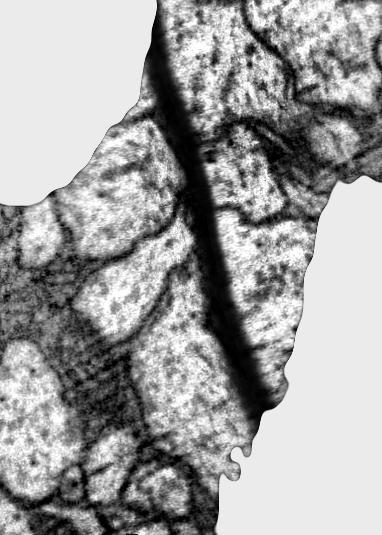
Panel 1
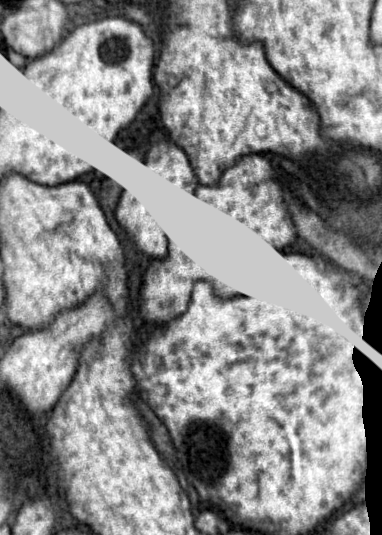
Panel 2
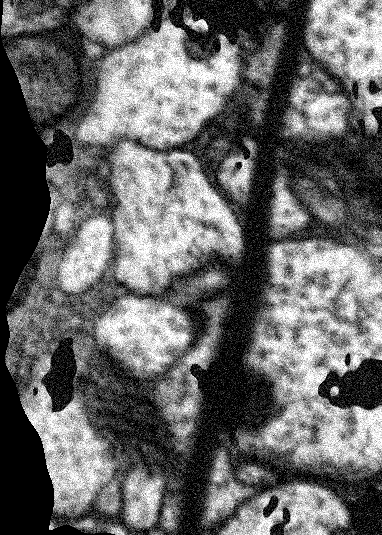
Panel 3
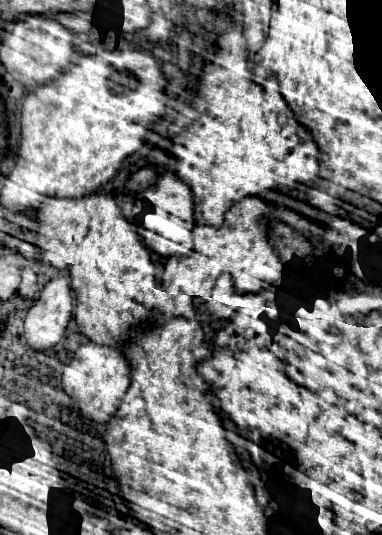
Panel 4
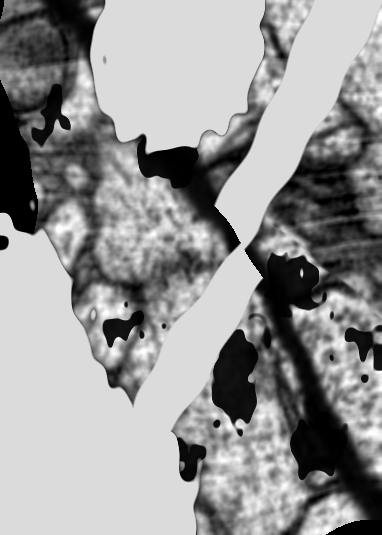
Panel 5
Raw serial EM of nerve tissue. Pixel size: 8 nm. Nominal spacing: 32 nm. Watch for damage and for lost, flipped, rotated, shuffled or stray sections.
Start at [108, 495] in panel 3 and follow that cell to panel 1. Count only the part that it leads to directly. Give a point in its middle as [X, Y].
[72, 490]

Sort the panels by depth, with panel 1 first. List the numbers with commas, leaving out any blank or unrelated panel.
1, 2, 3, 4, 5

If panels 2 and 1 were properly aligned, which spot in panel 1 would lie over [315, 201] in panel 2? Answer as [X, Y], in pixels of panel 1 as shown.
[296, 169]

